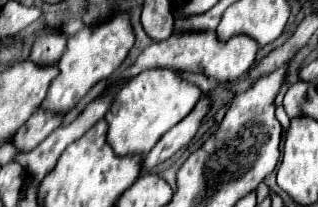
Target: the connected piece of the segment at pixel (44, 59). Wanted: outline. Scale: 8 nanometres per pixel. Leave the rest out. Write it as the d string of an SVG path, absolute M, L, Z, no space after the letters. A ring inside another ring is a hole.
M49 30L45 34L41 34L35 44L33 44L33 50L31 50L31 56L29 60L35 62L35 64L55 64L63 50L65 50L65 44L67 44L67 38L63 34L59 34L57 30Z

